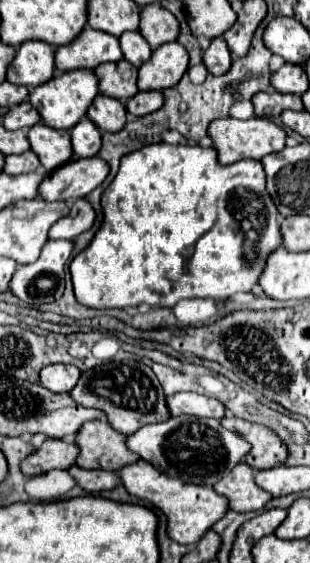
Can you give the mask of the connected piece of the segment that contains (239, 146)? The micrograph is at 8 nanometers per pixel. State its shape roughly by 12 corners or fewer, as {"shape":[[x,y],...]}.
{"shape":[[218,118],[208,134],[220,164],[284,150],[268,118]]}

